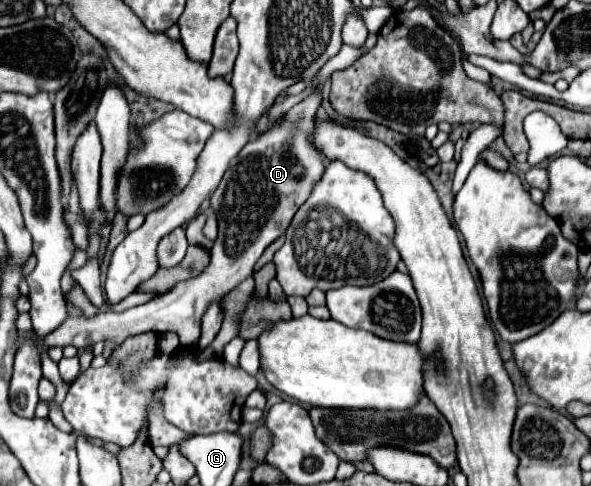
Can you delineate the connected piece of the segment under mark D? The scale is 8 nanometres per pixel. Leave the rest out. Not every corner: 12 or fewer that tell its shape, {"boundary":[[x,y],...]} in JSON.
{"boundary":[[321,87],[231,161],[201,275],[145,305],[67,317],[43,347],[175,331],[253,273],[307,201]]}

